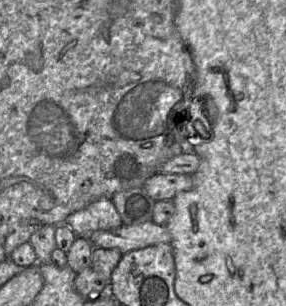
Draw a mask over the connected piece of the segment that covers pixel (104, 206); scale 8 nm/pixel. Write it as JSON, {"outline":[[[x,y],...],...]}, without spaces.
{"outline":[[[100,198],[71,214],[65,224],[77,236],[88,238],[95,231],[116,229],[123,222],[111,199]]]}

